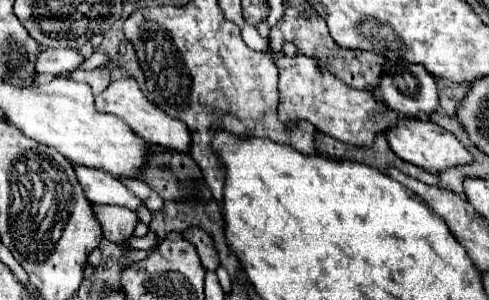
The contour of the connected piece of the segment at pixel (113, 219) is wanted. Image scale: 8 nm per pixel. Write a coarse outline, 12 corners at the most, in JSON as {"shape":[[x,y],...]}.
{"shape":[[94,206],[104,238],[124,244],[138,214],[120,206]]}

